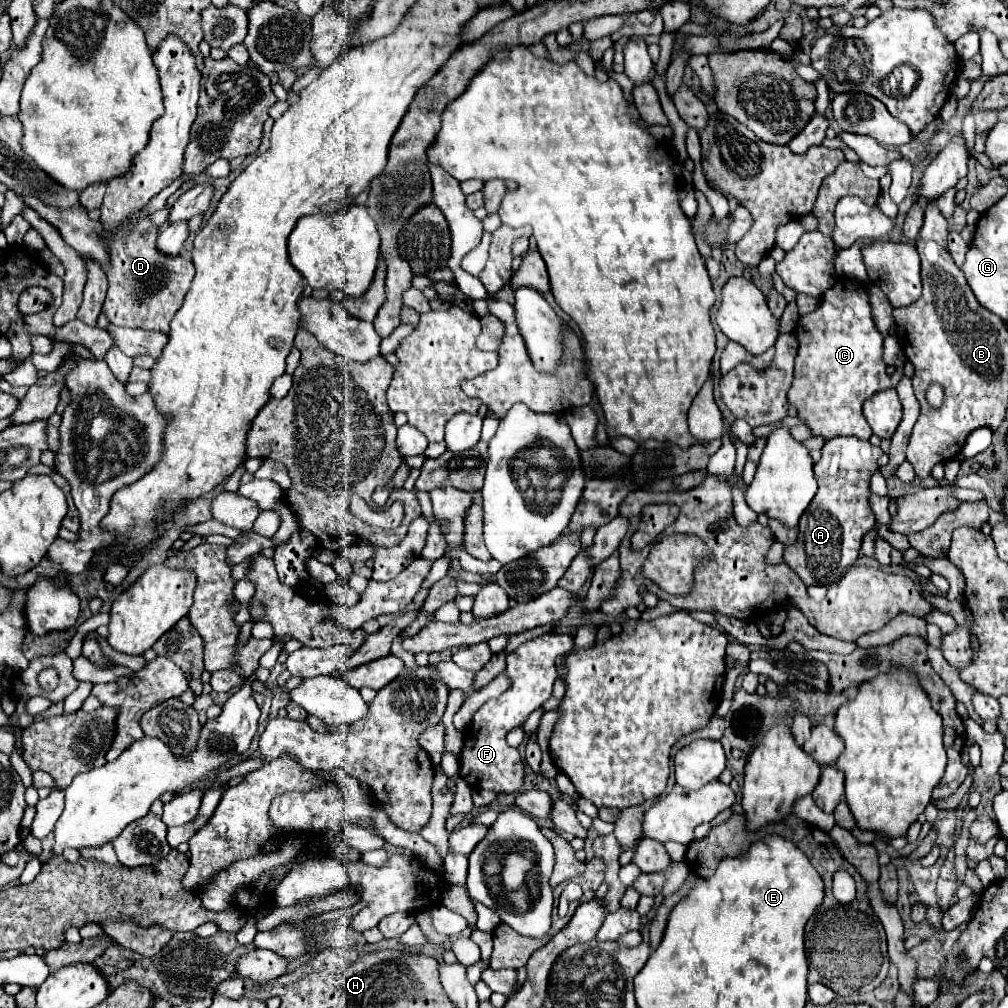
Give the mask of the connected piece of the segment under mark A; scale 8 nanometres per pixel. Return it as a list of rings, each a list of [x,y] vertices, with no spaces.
[[[835,437],[827,441],[821,449],[821,459],[815,463],[815,479],[819,483],[819,491],[813,497],[811,505],[803,511],[799,519],[799,535],[793,545],[785,545],[783,561],[799,575],[805,585],[825,585],[839,581],[839,577],[857,561],[861,539],[875,525],[875,515],[869,507],[869,477],[879,469],[877,459],[883,455],[881,447],[873,447],[869,441],[857,437]]]

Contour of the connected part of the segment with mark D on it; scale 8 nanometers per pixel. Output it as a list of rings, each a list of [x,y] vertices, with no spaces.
[[[145,219],[127,239],[113,237],[113,265],[107,273],[109,291],[103,313],[107,313],[113,325],[159,331],[167,335],[173,313],[179,311],[187,291],[191,289],[195,267],[183,257],[167,259],[165,255],[159,255],[159,251],[155,251],[155,235],[159,235],[159,229]]]

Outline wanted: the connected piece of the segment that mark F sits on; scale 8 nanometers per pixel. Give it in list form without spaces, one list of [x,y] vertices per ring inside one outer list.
[[[543,633],[531,641],[521,643],[515,651],[507,655],[507,667],[505,673],[511,679],[511,687],[501,693],[495,699],[489,699],[483,703],[475,715],[471,725],[467,727],[465,745],[459,755],[459,775],[465,779],[471,787],[477,789],[489,789],[495,793],[503,791],[519,791],[523,785],[523,763],[517,753],[517,749],[509,747],[505,741],[507,731],[513,727],[523,725],[527,715],[541,707],[543,701],[551,697],[553,683],[557,679],[555,671],[555,659],[565,655],[573,649],[573,635],[569,633]]]

